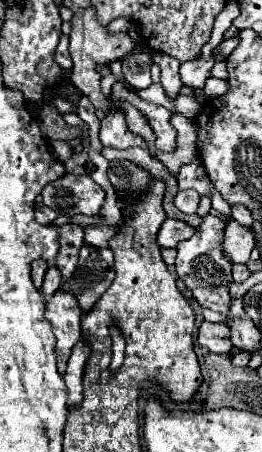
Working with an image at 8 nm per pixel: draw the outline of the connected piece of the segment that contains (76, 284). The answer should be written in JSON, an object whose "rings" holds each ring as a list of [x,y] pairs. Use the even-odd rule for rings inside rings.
{"rings":[[[82,247],[80,261],[70,279],[66,279],[60,289],[72,293],[78,299],[78,305],[84,313],[92,309],[92,305],[102,297],[102,293],[110,287],[114,279],[114,269],[100,259],[94,247]]]}

